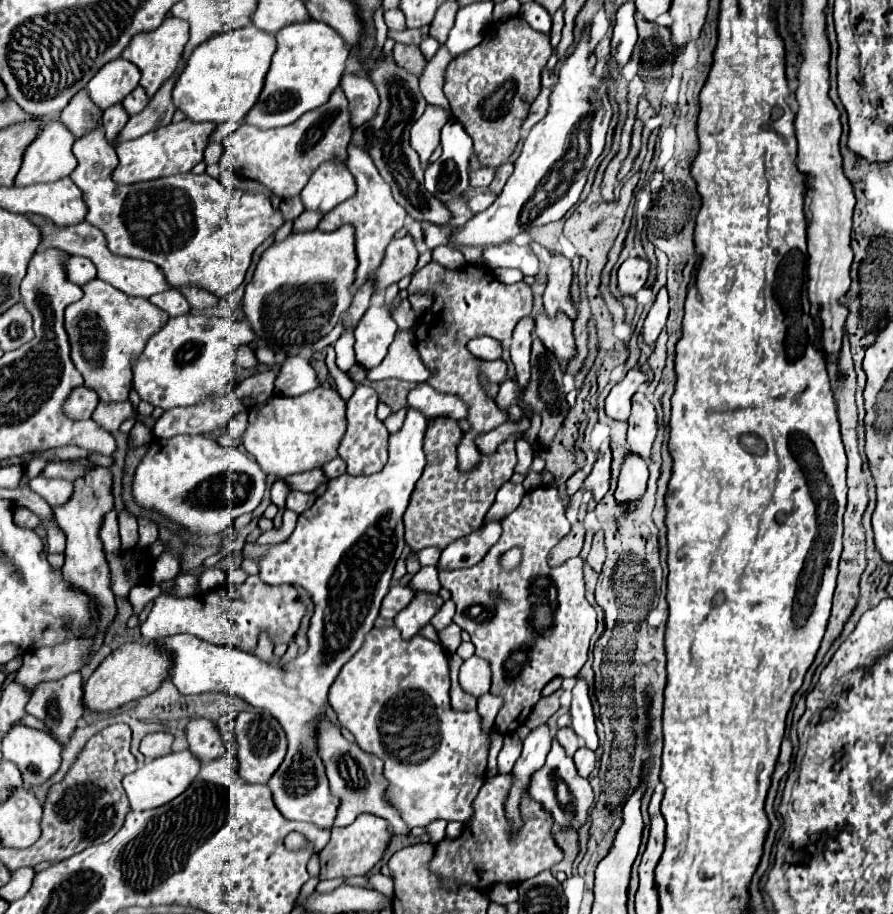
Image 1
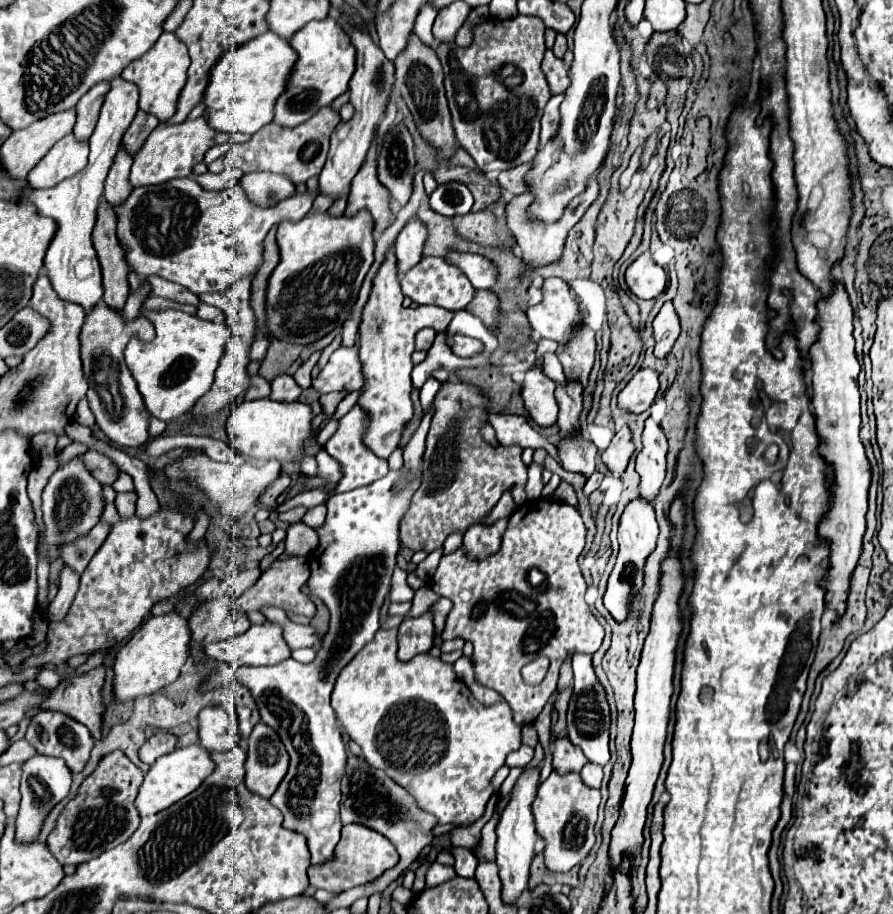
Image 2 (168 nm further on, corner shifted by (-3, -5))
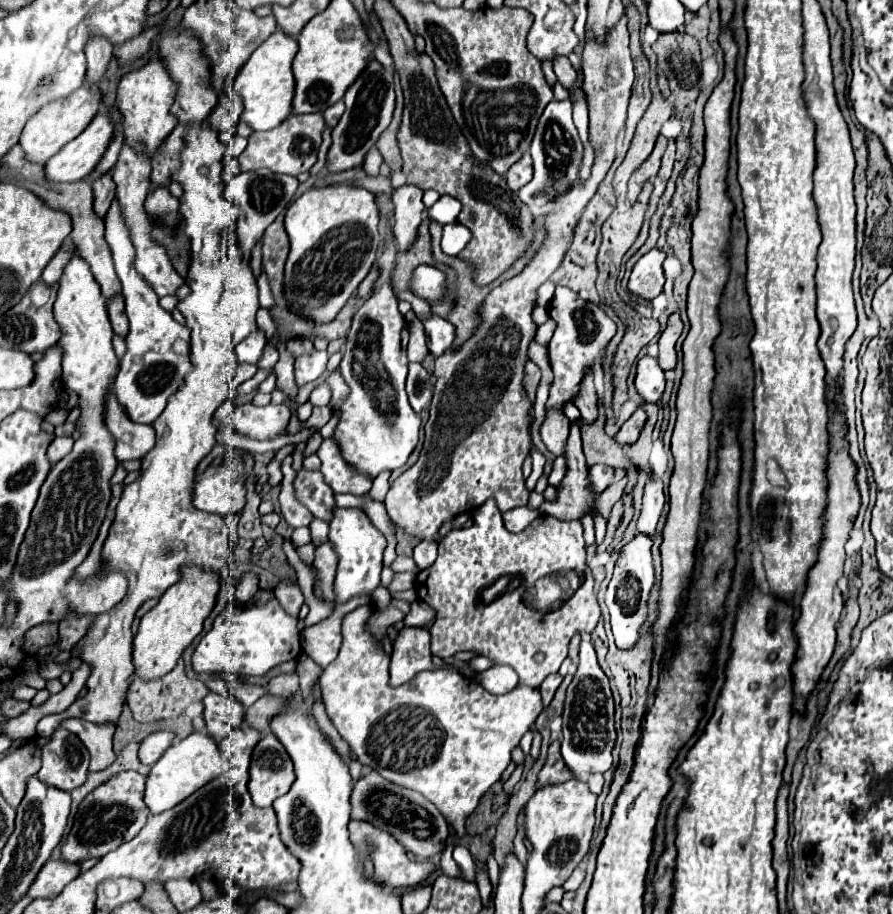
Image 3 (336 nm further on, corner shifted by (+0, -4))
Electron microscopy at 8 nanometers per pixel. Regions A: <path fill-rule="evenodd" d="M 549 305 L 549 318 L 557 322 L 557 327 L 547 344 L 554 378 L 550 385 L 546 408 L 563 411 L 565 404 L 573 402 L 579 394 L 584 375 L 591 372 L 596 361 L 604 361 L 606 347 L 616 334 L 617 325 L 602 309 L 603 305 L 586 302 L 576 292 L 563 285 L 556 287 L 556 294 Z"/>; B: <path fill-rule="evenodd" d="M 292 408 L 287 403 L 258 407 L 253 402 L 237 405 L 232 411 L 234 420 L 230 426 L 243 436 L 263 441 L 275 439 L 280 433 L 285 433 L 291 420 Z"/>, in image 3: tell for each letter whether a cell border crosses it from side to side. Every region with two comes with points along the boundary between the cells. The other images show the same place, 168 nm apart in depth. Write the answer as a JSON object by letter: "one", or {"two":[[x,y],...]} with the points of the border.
{"A":"one","B":"one"}

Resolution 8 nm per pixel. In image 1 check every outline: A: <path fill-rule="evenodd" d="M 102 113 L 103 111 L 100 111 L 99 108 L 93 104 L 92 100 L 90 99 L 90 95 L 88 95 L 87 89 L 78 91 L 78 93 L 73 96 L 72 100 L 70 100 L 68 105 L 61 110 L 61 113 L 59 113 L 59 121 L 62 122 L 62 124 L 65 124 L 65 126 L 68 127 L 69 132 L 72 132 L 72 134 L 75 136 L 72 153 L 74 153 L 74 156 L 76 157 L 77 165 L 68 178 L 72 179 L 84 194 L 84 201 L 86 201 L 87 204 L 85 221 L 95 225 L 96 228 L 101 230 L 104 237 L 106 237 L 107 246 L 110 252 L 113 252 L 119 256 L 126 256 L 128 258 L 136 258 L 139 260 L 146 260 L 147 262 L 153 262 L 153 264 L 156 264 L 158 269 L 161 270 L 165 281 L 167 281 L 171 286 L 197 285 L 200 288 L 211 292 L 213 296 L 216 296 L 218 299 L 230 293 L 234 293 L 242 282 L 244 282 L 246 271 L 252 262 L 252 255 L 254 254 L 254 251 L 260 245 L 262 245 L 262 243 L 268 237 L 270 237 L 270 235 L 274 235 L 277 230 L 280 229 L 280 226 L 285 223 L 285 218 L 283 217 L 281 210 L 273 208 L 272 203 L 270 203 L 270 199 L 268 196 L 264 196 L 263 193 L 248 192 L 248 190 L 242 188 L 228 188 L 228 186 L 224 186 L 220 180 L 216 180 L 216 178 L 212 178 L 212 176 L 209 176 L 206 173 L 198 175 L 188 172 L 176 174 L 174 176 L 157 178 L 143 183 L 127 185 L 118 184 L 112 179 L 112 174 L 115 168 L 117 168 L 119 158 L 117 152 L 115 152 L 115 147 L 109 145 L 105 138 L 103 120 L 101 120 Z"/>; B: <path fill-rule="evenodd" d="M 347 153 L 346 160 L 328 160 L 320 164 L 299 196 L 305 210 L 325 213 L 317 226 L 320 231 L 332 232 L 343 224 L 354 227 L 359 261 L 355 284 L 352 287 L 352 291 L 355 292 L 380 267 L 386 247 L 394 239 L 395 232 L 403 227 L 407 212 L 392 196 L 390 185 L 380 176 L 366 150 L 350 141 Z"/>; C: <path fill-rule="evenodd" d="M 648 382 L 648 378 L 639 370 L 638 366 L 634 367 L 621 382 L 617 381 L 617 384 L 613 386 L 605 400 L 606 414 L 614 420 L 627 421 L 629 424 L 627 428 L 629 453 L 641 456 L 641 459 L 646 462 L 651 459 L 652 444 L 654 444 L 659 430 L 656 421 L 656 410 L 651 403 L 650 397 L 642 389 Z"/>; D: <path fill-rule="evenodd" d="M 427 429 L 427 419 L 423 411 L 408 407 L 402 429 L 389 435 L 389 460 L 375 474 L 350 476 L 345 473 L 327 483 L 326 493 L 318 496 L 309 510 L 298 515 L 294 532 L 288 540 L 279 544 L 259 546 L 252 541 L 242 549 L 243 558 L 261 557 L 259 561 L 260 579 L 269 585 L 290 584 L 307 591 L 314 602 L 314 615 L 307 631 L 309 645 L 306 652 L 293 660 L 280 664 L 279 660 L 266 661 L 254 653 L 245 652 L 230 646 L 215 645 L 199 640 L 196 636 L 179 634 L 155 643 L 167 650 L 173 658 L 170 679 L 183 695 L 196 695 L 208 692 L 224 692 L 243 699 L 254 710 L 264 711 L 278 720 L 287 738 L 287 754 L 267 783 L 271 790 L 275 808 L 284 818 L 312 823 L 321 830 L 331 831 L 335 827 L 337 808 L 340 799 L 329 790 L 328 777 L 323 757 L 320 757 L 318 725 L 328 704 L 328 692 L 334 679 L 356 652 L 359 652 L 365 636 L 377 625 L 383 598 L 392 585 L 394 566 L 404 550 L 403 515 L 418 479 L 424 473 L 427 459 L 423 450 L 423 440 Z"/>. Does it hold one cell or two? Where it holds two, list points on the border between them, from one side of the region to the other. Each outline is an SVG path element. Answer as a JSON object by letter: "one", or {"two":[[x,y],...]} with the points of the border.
{"A":{"two":[[100,119],[88,130],[75,139]]},"B":{"two":[[346,160],[347,169],[353,176],[355,190],[351,195],[325,213]]},"C":{"two":[[642,389],[631,398],[630,413],[627,420]]},"D":"one"}

